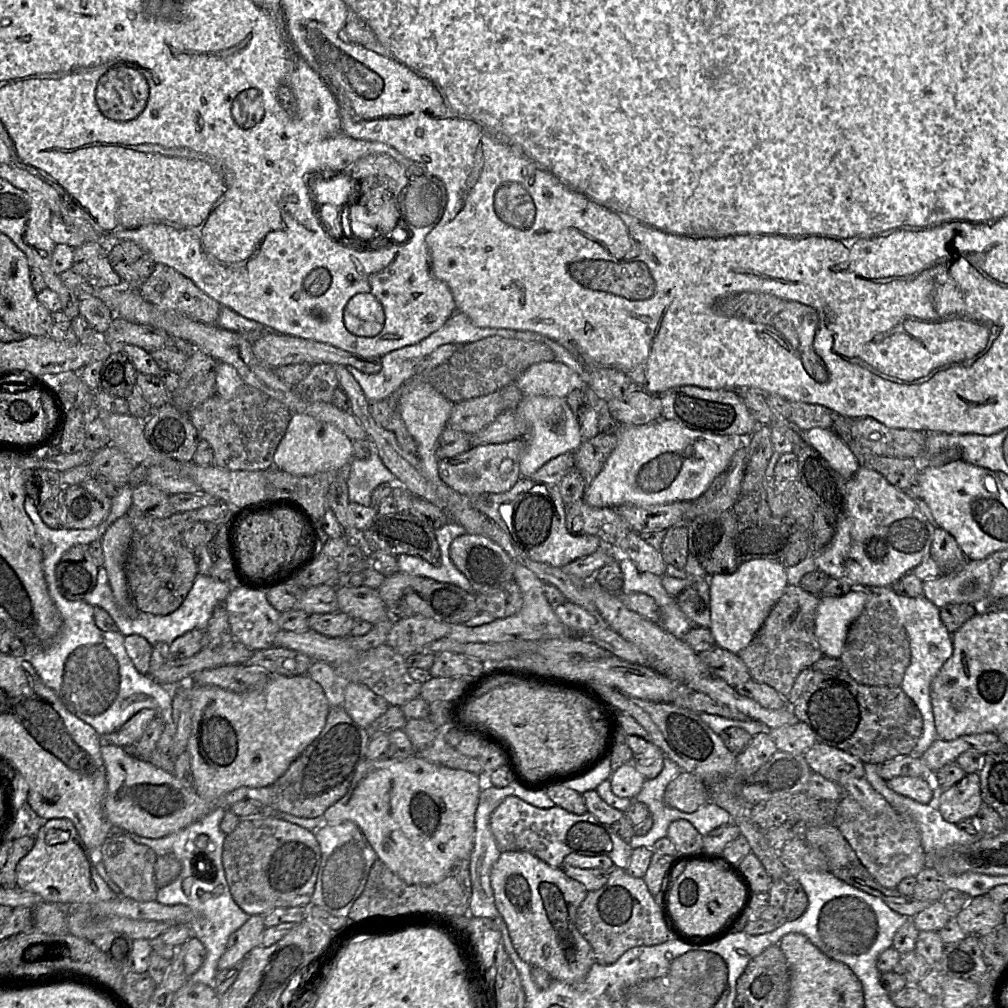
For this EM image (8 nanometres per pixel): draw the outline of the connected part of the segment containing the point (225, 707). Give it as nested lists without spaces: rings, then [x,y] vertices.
[[[270,675],[261,687],[236,693],[217,686],[195,685],[191,690],[192,724],[187,751],[196,793],[213,800],[240,787],[271,786],[318,737],[330,709],[322,687],[308,675]]]

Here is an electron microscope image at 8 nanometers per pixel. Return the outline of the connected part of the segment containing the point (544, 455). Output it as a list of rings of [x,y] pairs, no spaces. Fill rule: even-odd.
[[[523,396],[516,408],[519,416],[522,416],[529,424],[529,431],[524,437],[525,447],[520,457],[520,475],[529,478],[546,462],[564,453],[573,453],[583,441],[580,431],[580,423],[572,413],[565,398],[552,396]]]

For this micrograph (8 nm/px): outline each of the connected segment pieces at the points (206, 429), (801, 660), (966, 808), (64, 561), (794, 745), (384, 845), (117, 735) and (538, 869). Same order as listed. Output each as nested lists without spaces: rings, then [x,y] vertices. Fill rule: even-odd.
[[[243,384],[232,399],[213,395],[188,415],[200,438],[210,443],[215,466],[256,471],[273,467],[274,453],[293,414],[279,401],[255,387]]]
[[[788,585],[750,644],[737,653],[748,667],[752,679],[773,687],[786,701],[799,673],[824,656],[815,637],[815,616],[821,596],[810,594],[799,586]]]
[[[978,772],[968,773],[955,785],[938,790],[935,805],[942,817],[957,824],[973,818],[983,804]]]
[[[89,545],[70,548],[55,568],[56,584],[61,595],[70,601],[84,601],[96,586],[98,568]]]
[[[804,722],[767,729],[779,751],[804,754],[817,743],[812,729]]]
[[[417,755],[386,760],[362,760],[355,769],[347,793],[323,814],[326,823],[355,823],[381,860],[408,885],[441,882],[452,869],[469,860],[474,848],[475,812],[485,775],[452,769],[429,762]]]
[[[143,709],[112,733],[101,736],[102,742],[129,749],[142,737],[149,723],[158,716],[153,709]]]
[[[508,851],[500,854],[490,874],[495,906],[505,922],[512,945],[519,957],[531,967],[539,967],[558,981],[578,984],[584,980],[595,955],[591,945],[575,926],[576,913],[588,891],[576,880],[568,877],[562,868],[553,868],[525,851]]]

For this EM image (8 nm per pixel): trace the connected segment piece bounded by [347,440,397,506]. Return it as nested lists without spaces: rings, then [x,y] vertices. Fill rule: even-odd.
[[[370,440],[370,457],[365,460],[352,459],[348,464],[347,487],[350,502],[371,506],[372,492],[382,483],[396,484],[397,481]]]

